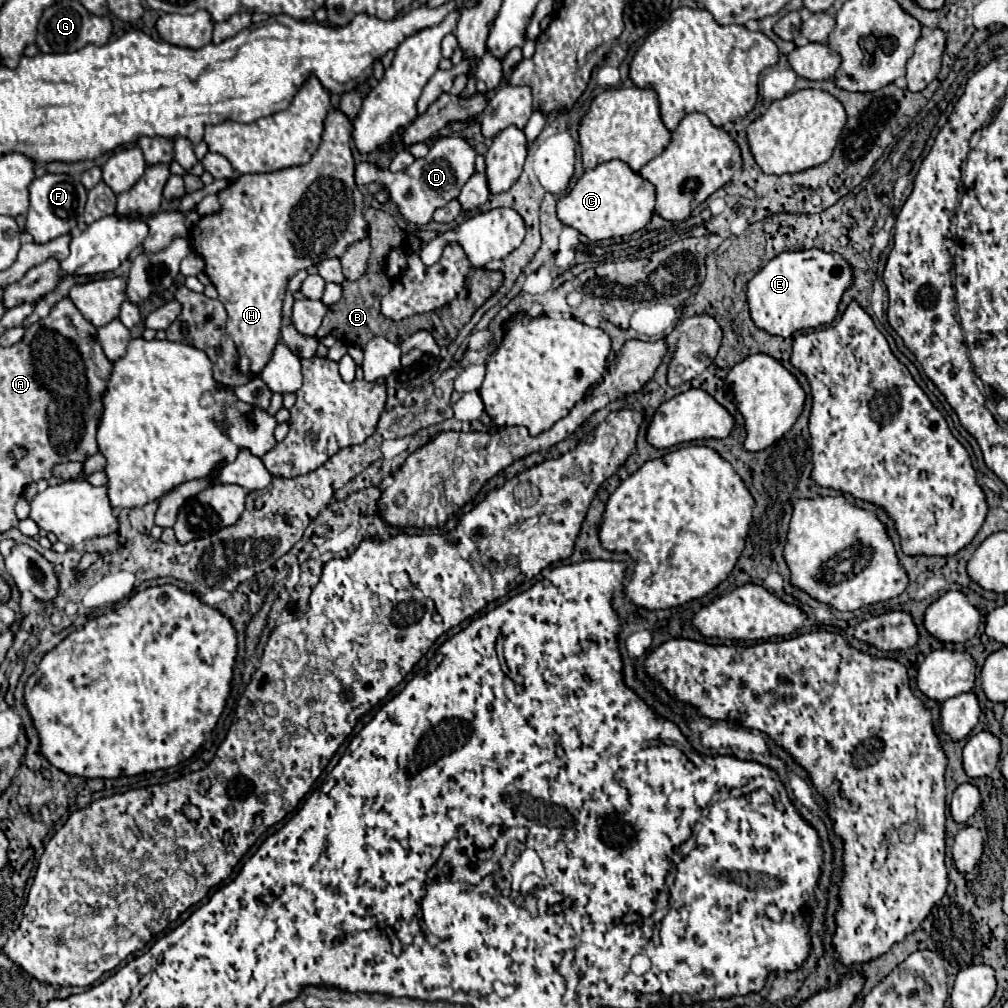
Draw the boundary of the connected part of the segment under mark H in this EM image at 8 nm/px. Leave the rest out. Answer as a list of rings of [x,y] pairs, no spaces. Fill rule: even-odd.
[[[331,110],[325,120],[325,130],[319,150],[307,164],[283,168],[269,174],[243,174],[217,194],[221,210],[201,216],[189,230],[189,244],[205,262],[205,274],[219,292],[219,302],[227,310],[227,334],[239,350],[239,370],[259,374],[271,348],[279,342],[281,308],[287,292],[287,282],[299,270],[307,270],[325,258],[341,258],[345,250],[367,236],[363,218],[363,194],[355,178],[355,160],[351,150],[351,120],[339,110]]]

